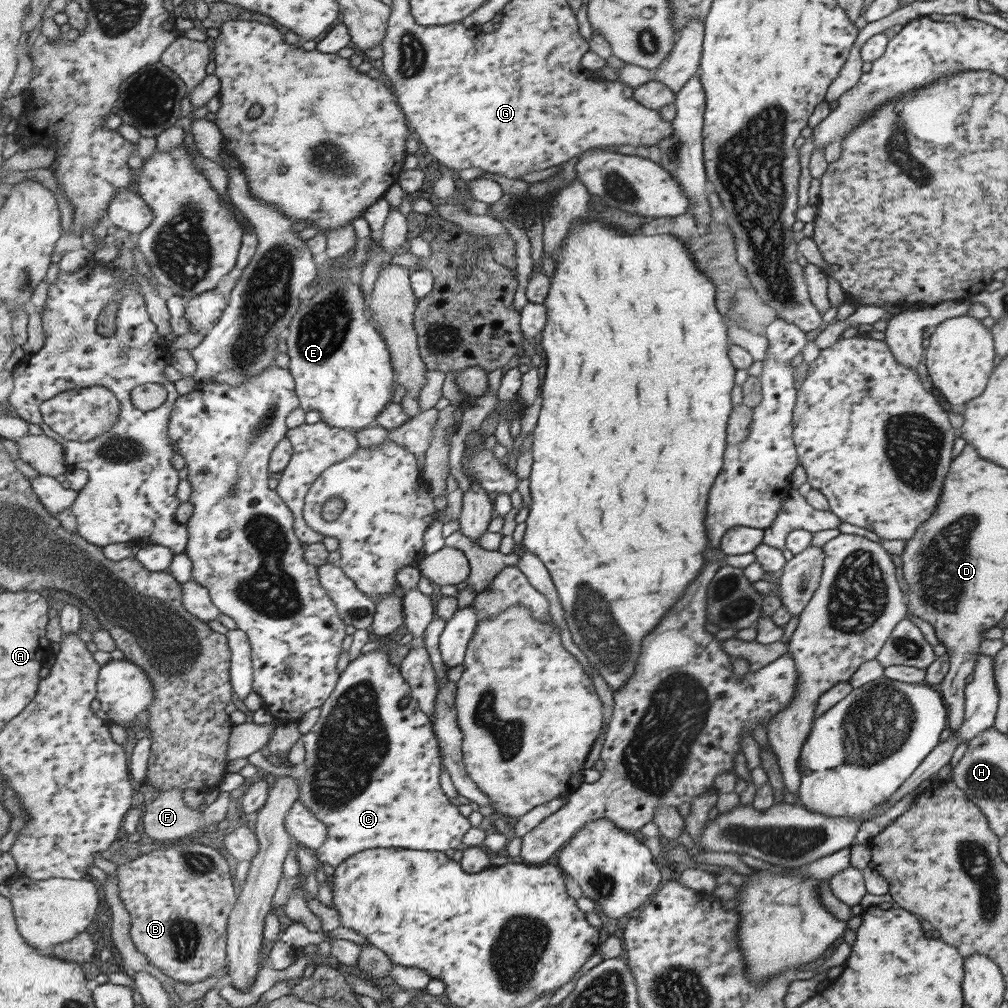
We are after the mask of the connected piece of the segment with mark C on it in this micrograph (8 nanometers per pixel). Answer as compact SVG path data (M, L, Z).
M389 649L359 654L340 674L334 693L320 708L319 720L302 738L306 746L306 773L299 780L299 800L327 825L327 840L316 849L316 857L334 869L354 854L375 848L451 853L471 830L471 822L451 804L443 790L438 736L430 716L412 695L401 667L391 665Z

